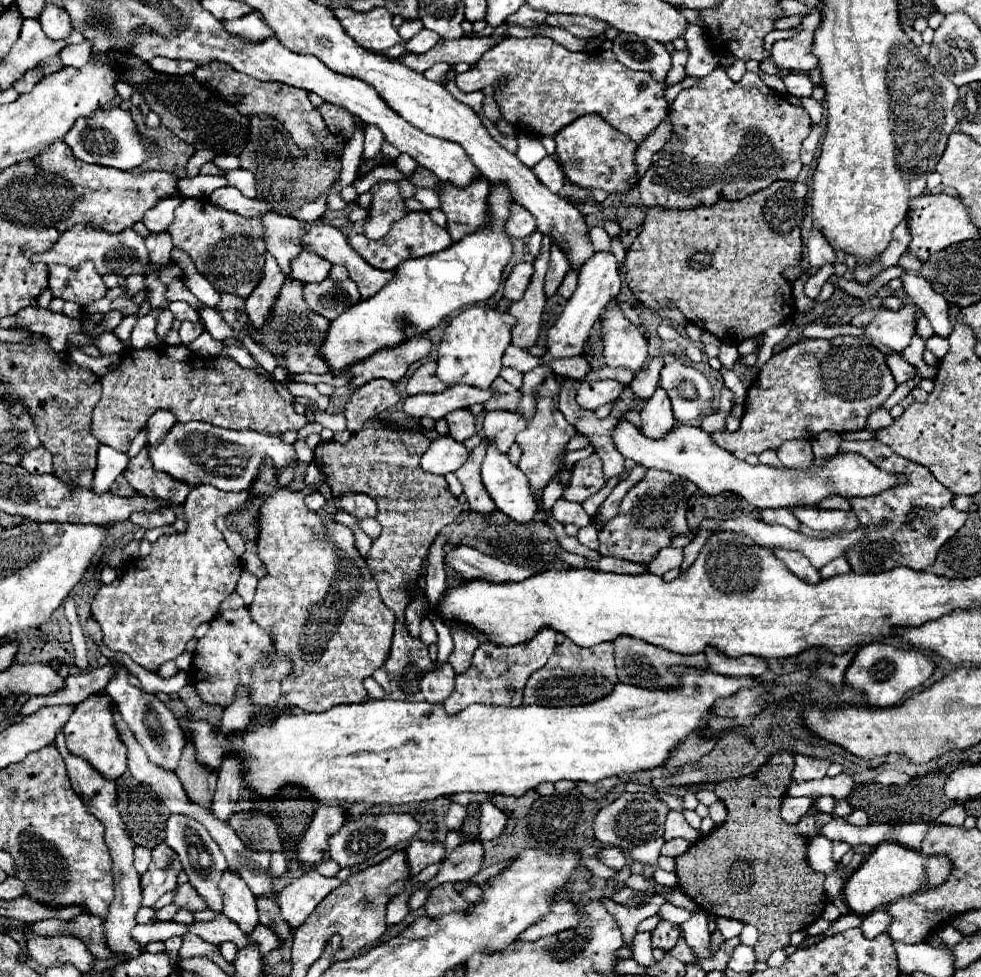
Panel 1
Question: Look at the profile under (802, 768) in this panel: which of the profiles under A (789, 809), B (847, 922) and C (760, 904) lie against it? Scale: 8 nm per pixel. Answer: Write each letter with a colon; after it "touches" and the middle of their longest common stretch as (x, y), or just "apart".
A: apart
B: apart
C: touches (793, 768)

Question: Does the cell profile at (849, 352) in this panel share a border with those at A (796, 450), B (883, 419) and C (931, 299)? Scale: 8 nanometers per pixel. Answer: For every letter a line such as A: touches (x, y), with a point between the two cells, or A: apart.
A: touches (793, 438)
B: touches (870, 414)
C: apart

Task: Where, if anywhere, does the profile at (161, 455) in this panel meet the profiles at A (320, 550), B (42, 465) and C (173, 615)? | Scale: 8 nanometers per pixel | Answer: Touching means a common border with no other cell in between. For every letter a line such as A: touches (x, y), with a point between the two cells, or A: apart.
A: touches (260, 470)
B: apart
C: touches (220, 489)

